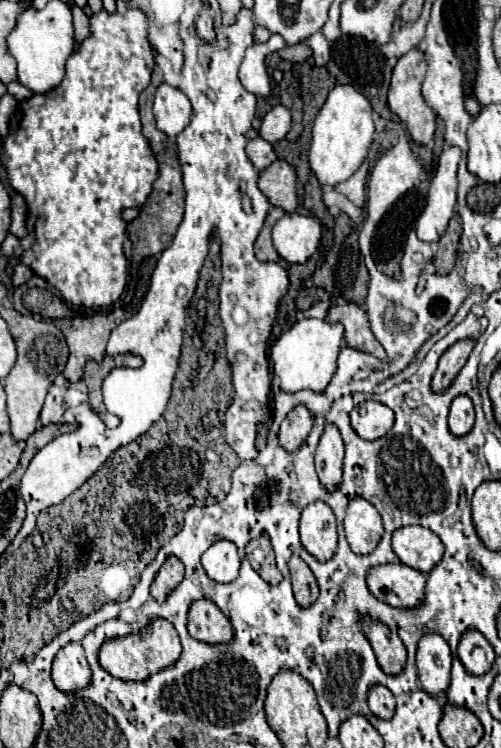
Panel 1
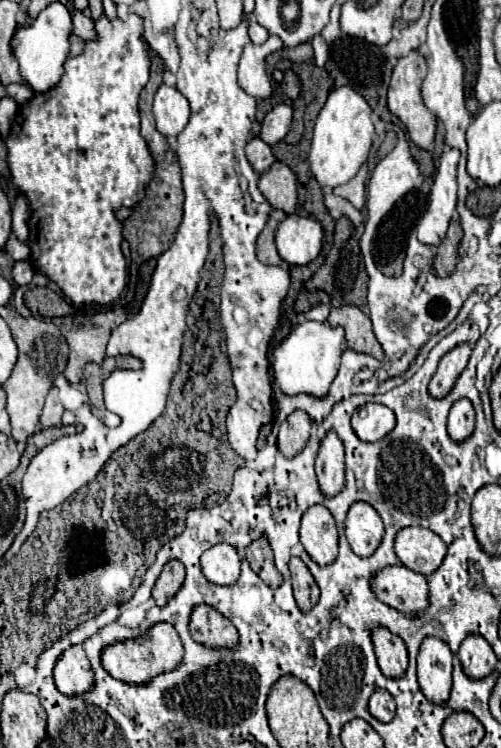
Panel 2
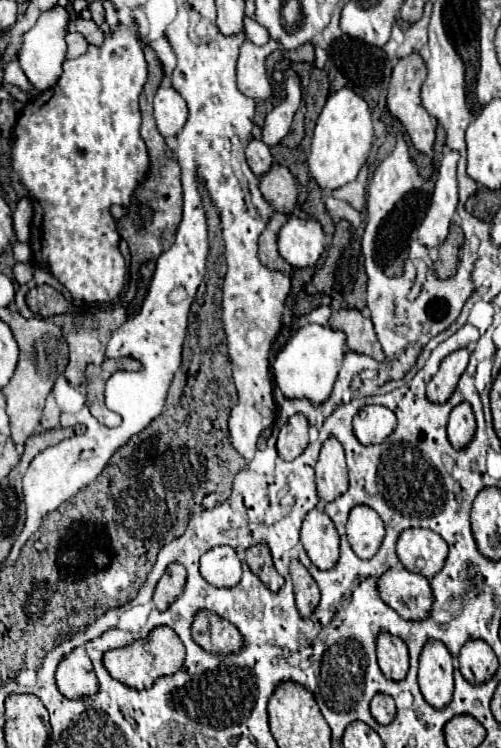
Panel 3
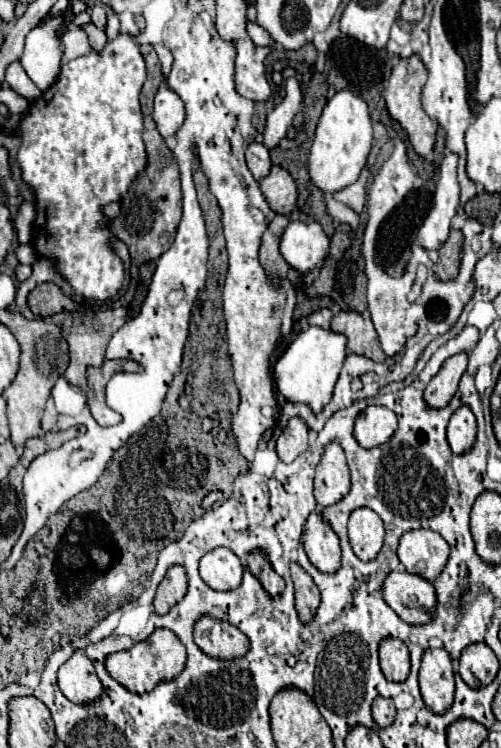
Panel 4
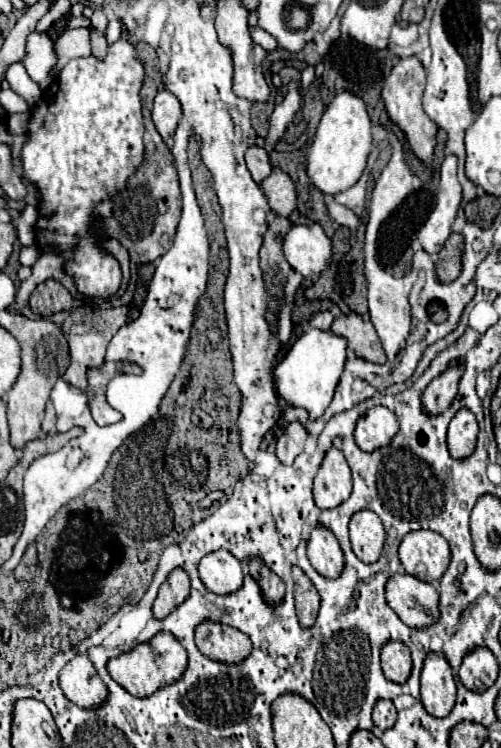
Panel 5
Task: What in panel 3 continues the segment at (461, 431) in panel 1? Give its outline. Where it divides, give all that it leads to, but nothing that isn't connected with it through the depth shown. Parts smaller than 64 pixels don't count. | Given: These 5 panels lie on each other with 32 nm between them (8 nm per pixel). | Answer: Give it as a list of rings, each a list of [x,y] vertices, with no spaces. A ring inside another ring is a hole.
[[[462,402],[450,414],[448,440],[450,440],[450,444],[454,448],[466,448],[472,442],[474,432],[476,432],[474,412],[472,412],[472,408],[470,408],[468,402]]]

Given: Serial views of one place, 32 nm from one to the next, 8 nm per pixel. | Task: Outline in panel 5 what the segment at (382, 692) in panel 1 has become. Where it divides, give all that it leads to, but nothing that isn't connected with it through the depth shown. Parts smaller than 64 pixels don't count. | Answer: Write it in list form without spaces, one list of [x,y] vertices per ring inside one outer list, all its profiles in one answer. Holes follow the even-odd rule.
[[[390,700],[376,702],[374,712],[372,712],[372,720],[374,720],[376,732],[384,732],[384,730],[392,728],[394,722],[396,722],[396,708],[394,708],[394,704]]]

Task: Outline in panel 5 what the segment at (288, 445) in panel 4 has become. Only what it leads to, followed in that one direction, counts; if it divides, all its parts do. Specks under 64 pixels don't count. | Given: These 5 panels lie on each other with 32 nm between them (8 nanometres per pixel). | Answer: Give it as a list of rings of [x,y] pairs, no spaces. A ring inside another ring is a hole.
[[[298,422],[290,424],[290,426],[286,428],[286,432],[284,432],[284,436],[278,440],[278,446],[276,446],[276,456],[278,456],[278,460],[280,460],[282,464],[290,466],[290,464],[294,462],[294,458],[296,458],[298,454],[302,454],[306,438],[308,438],[308,434],[306,434],[306,430],[304,430]]]

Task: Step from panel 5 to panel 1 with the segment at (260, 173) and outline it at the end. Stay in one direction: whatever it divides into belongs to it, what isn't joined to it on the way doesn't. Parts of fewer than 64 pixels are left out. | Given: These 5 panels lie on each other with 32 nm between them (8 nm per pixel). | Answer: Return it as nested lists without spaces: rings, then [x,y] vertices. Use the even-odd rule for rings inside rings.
[[[260,136],[248,142],[246,154],[248,154],[250,162],[252,162],[260,172],[262,172],[264,168],[268,168],[268,164],[272,164],[272,162],[276,160],[276,154],[274,154],[272,146],[270,146],[266,140],[262,140]]]

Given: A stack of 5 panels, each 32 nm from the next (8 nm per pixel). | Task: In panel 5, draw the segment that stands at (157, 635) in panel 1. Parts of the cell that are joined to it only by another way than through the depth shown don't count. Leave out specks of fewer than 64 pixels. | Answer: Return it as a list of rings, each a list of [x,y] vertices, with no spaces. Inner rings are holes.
[[[164,632],[164,634],[156,634],[150,642],[138,644],[134,650],[112,658],[108,662],[108,672],[132,696],[144,698],[144,696],[152,696],[156,688],[164,688],[164,684],[174,684],[176,680],[180,680],[186,666],[188,666],[188,654],[184,646],[172,634]]]

